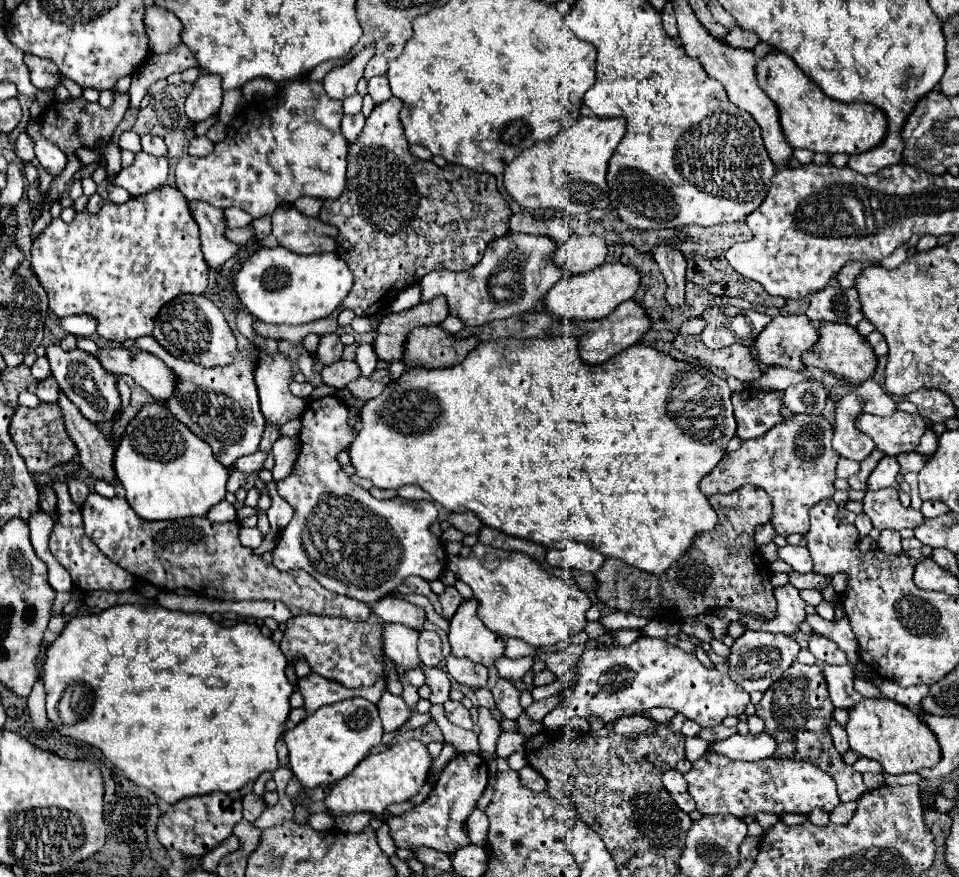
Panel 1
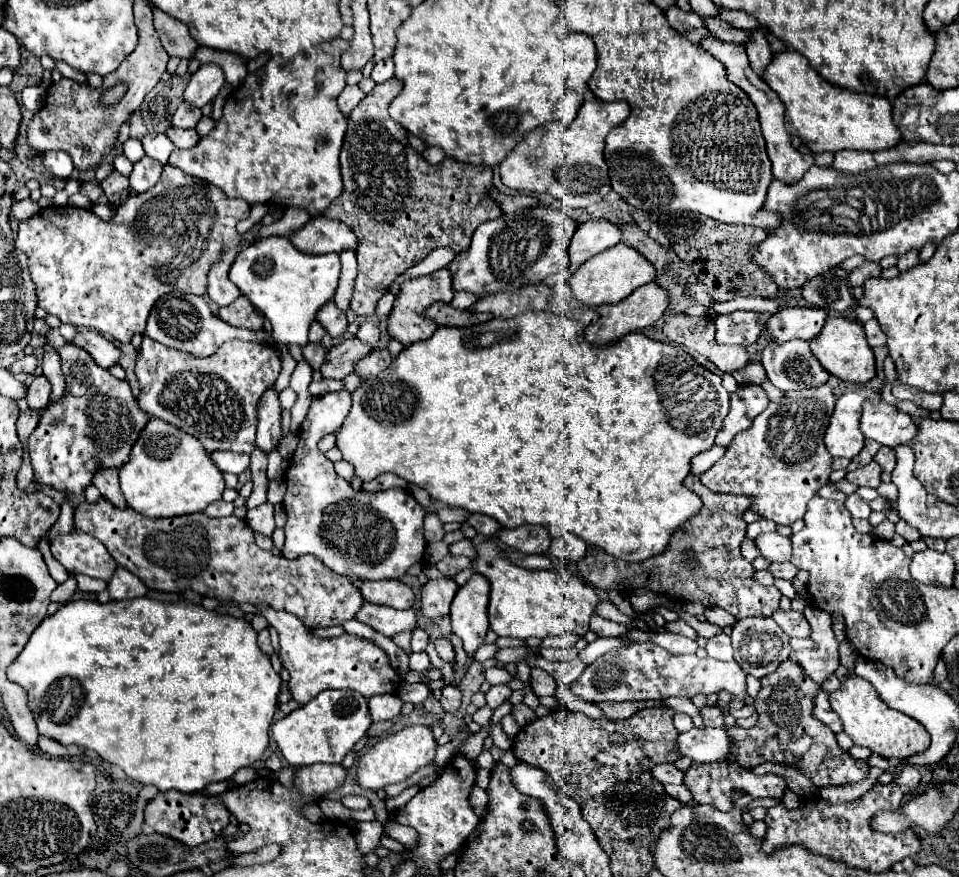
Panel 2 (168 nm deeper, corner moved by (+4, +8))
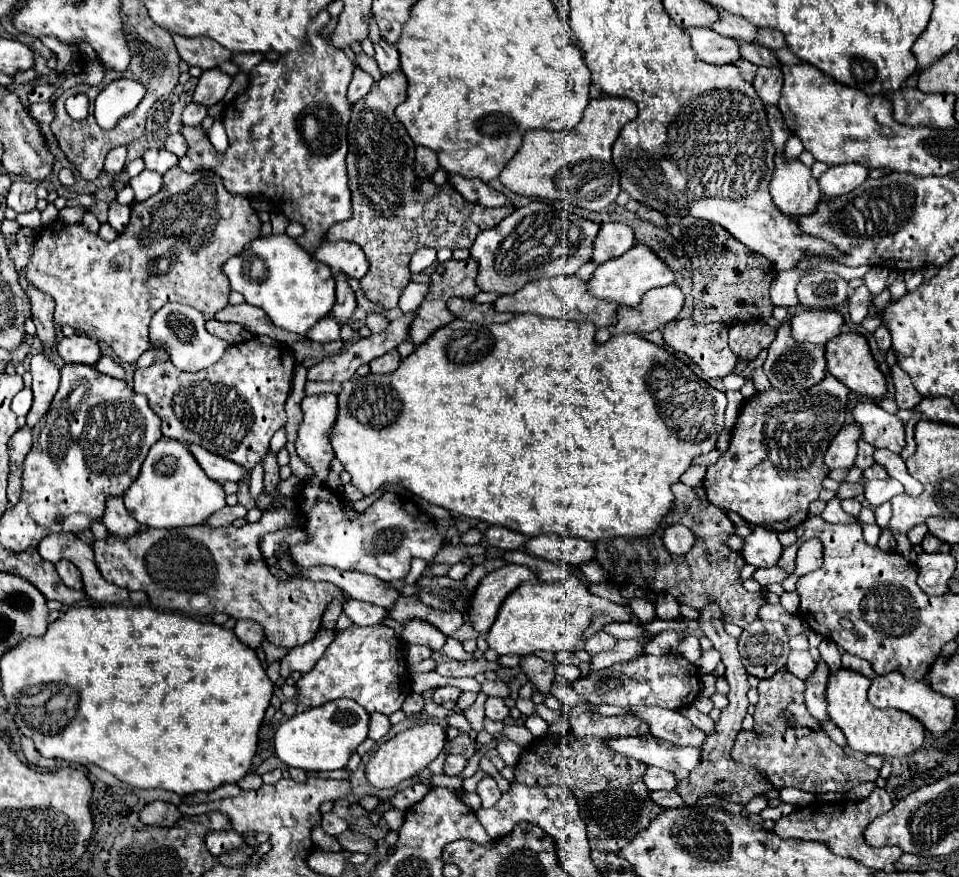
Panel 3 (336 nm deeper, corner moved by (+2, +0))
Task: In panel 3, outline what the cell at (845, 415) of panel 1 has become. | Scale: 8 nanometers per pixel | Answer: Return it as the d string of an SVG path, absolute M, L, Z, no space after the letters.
M848 425L844 427L832 441L830 447L824 455L824 465L826 469L850 469L856 459L856 443L860 439L860 429L858 425Z

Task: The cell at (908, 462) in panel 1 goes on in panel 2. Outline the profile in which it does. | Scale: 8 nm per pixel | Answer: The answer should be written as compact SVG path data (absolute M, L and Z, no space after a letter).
M882 447L882 449L876 453L874 461L876 461L876 463L882 467L882 471L886 471L886 473L892 473L892 469L894 469L894 465L896 465L894 449L892 449L892 447Z

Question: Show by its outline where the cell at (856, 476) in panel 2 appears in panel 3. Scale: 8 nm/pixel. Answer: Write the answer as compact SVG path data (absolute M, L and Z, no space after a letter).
M842 483L840 485L840 489L838 489L838 493L836 493L836 497L838 499L850 499L850 497L858 497L858 495L862 495L864 493L864 487L860 485L860 483Z

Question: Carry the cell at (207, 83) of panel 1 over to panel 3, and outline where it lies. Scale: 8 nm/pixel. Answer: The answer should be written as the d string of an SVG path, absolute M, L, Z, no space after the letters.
M208 69L198 79L198 85L194 91L194 101L200 105L206 105L206 107L212 107L218 101L222 101L230 83L232 83L230 75L222 73L220 69Z

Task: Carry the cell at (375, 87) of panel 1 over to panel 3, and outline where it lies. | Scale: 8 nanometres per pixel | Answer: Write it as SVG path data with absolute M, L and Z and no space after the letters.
M384 39L374 43L374 59L384 75L396 71L400 65L400 55L398 55L396 47L388 45L388 41L384 41Z

